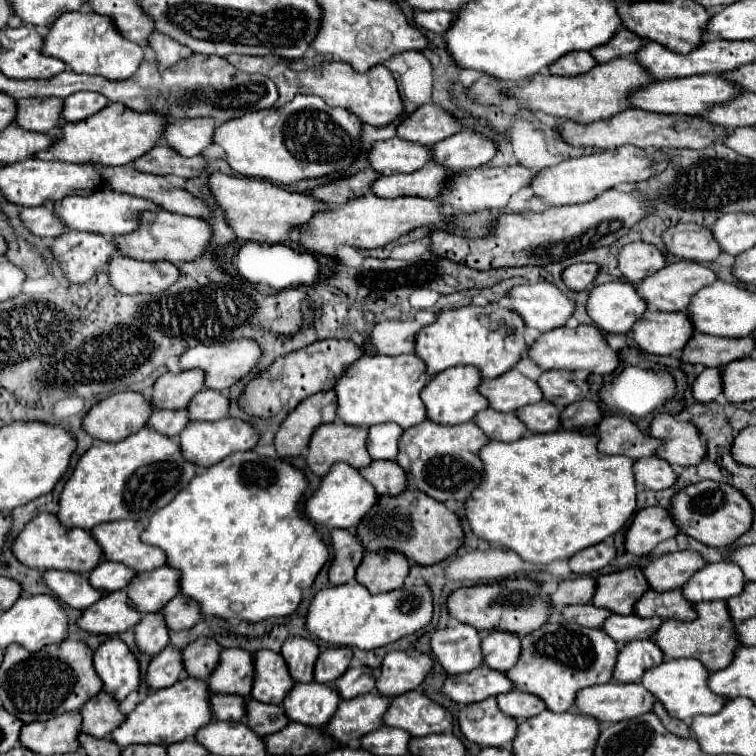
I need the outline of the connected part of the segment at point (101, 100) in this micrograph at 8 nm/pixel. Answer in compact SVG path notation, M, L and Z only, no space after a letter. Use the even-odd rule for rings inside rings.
M77 92L69 98L65 98L63 118L67 122L81 122L99 110L103 110L109 104L109 100L97 92Z

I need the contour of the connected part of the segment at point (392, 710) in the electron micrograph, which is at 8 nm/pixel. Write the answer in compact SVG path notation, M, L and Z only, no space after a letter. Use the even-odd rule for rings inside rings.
M405 692L391 700L389 710L385 712L385 726L391 728L403 728L411 736L427 736L433 732L449 732L453 726L453 716L447 712L445 720L439 724L427 724L421 720L419 710L427 706L431 700L425 694L419 692Z

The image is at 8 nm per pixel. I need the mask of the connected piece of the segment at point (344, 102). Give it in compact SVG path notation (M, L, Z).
M229 56L229 62L241 72L257 72L269 76L279 90L277 108L287 104L297 94L315 94L321 96L329 106L341 106L357 114L365 124L373 126L385 126L403 114L403 98L399 94L397 82L393 78L393 72L383 64L367 72L357 72L347 62L333 62L329 68L325 68L325 72L293 72L291 68L285 68L287 62L279 56Z

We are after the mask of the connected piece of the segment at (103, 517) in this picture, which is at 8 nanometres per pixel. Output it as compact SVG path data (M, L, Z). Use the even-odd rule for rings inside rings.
M143 426L117 444L95 442L79 458L63 486L57 518L65 528L81 530L91 530L97 524L113 520L147 520L157 508L169 504L195 474L197 468L183 460L177 440Z

